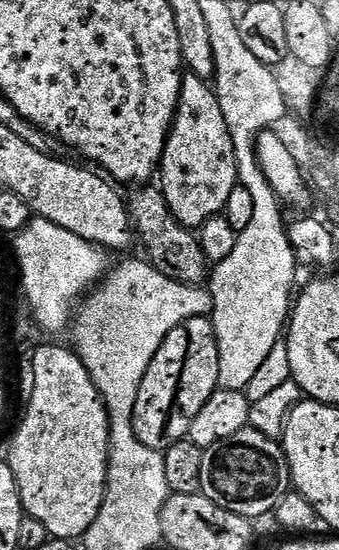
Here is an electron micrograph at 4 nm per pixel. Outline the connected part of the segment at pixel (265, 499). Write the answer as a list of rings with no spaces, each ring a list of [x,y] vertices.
[[[246,427],[226,441],[203,451],[200,467],[201,493],[216,506],[242,515],[250,521],[275,511],[278,503],[292,490],[290,467],[281,443],[266,437],[252,427]]]

